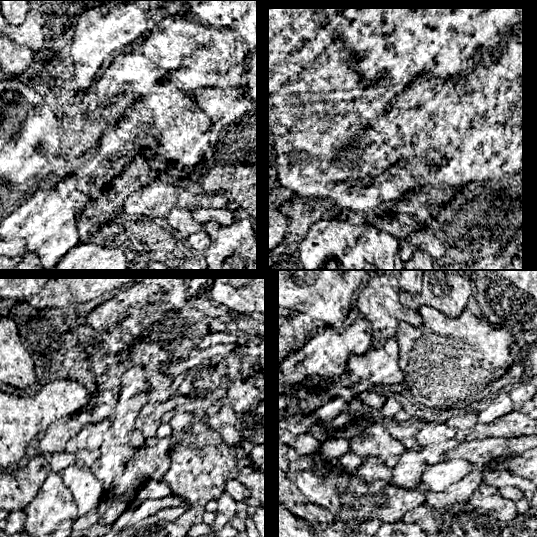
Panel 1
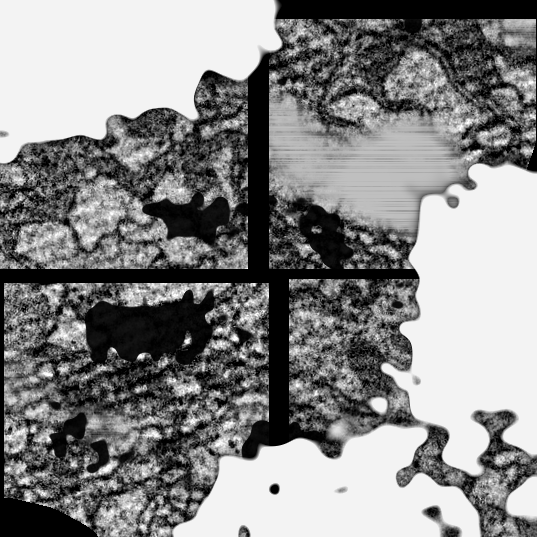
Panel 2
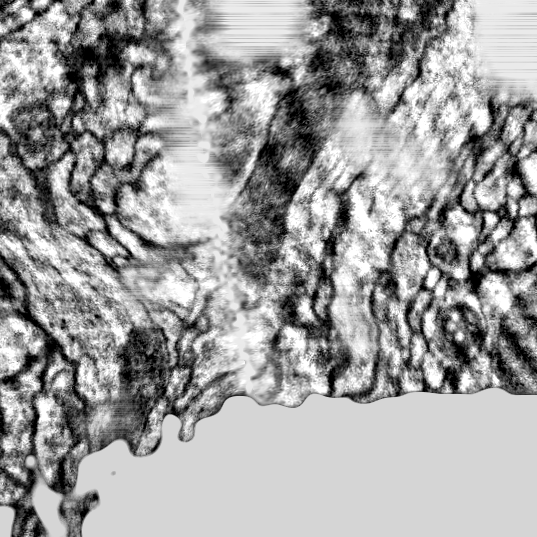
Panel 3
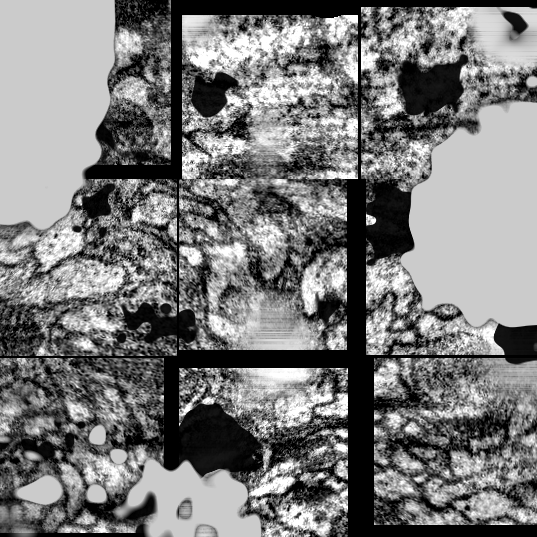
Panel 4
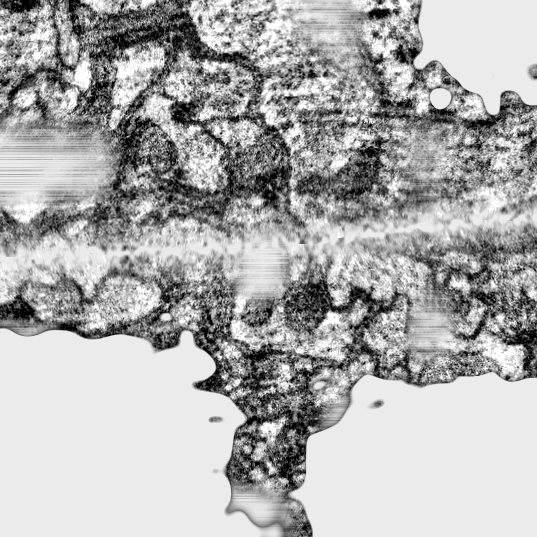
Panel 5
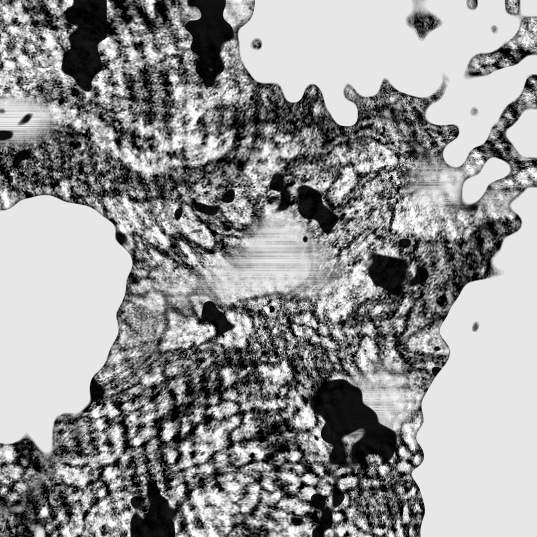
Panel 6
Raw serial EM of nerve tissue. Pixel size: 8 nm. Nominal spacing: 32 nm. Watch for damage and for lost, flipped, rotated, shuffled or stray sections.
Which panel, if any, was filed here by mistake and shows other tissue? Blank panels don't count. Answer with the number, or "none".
3

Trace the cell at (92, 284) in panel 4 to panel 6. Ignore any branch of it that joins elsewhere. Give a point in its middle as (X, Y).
(424, 210)

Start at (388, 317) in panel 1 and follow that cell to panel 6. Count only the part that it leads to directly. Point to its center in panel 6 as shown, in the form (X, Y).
(173, 280)

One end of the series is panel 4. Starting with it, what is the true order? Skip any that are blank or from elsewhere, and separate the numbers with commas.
4, 5, 1, 2, 6

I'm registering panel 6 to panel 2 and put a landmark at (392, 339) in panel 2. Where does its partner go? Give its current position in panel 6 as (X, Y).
(186, 68)

